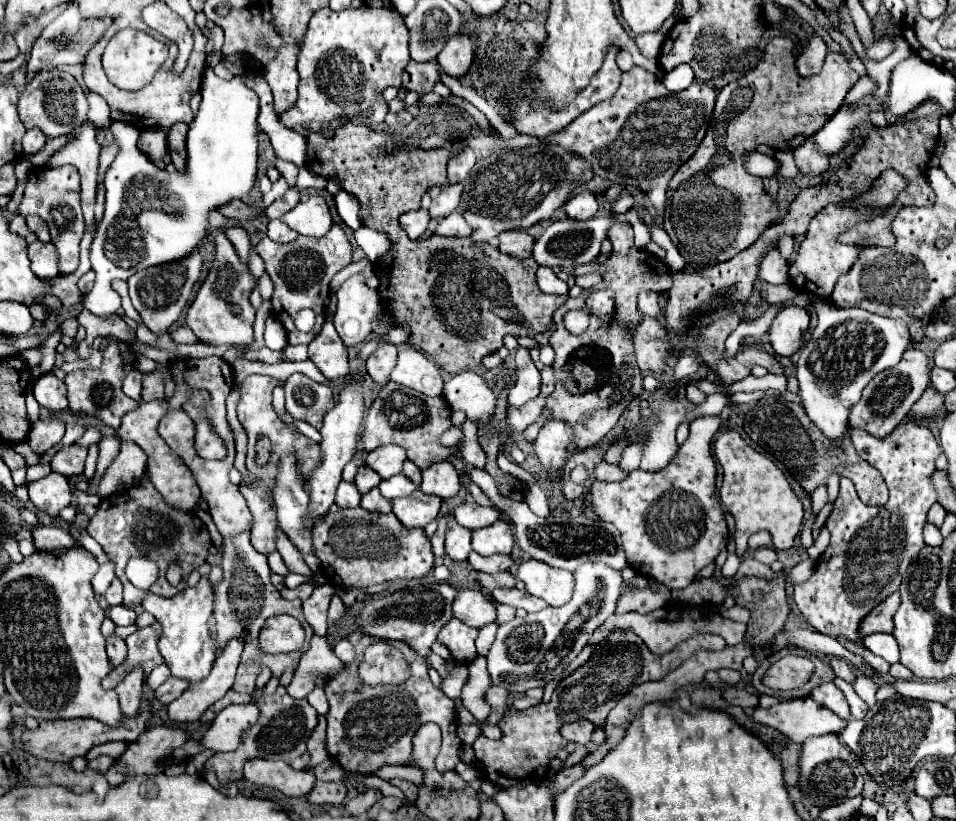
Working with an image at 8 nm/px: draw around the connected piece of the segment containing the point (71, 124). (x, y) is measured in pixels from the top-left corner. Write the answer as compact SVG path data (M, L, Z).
M52 69L36 73L34 79L28 81L24 91L20 93L20 101L18 101L18 115L24 127L26 129L38 127L48 137L60 137L72 133L86 119L86 111L88 111L86 95L78 85L78 81L70 73L52 71Z

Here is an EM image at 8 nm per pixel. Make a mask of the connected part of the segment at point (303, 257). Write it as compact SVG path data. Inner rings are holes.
M334 223L332 229L320 239L300 235L296 241L280 245L280 243L274 243L272 239L264 237L256 245L256 251L264 259L266 271L274 281L274 295L272 295L274 317L286 327L288 343L290 345L300 345L300 343L308 345L320 333L320 329L324 325L324 301L330 295L332 277L342 267L352 263L352 247L350 247L350 241L348 241L346 233L342 231L342 227L338 223ZM304 307L308 307L316 313L316 325L310 333L302 333L294 327L294 317Z

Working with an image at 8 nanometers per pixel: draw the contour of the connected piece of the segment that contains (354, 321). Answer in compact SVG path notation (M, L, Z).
M368 263L362 273L352 275L338 291L338 309L334 315L334 327L344 345L360 345L370 335L370 321L384 309L384 303L376 291L366 285L366 279L374 277L374 263Z

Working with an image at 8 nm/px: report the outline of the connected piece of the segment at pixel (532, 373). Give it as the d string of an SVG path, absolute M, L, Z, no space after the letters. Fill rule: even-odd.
M518 347L514 355L516 363L516 379L512 387L508 389L508 403L514 407L524 405L528 399L538 397L540 393L540 371L530 359L530 349L528 347Z

